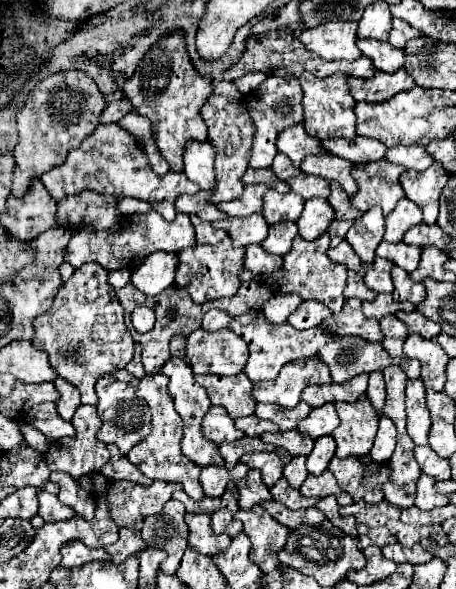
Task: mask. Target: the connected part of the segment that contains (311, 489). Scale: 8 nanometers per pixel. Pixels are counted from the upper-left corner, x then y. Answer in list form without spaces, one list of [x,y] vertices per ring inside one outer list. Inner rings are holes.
[[[326,469],[322,475],[318,475],[318,477],[310,475],[310,477],[302,483],[300,493],[306,495],[306,497],[326,497],[326,495],[336,495],[336,499],[338,499],[340,505],[350,505],[350,503],[354,503],[352,497],[350,497],[346,491],[342,491],[342,489],[338,487],[334,475],[332,475],[328,469]]]

